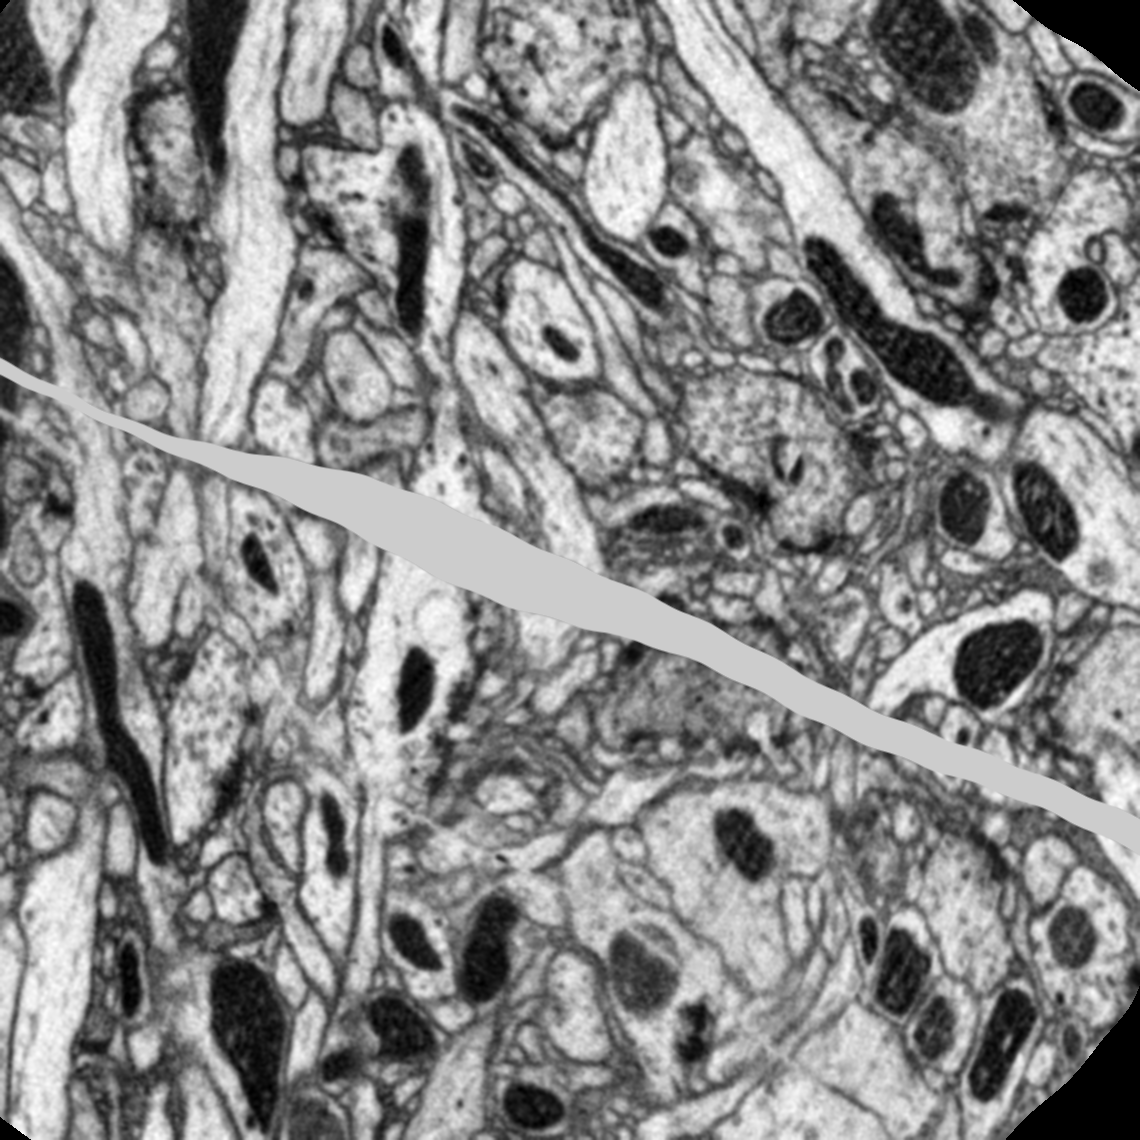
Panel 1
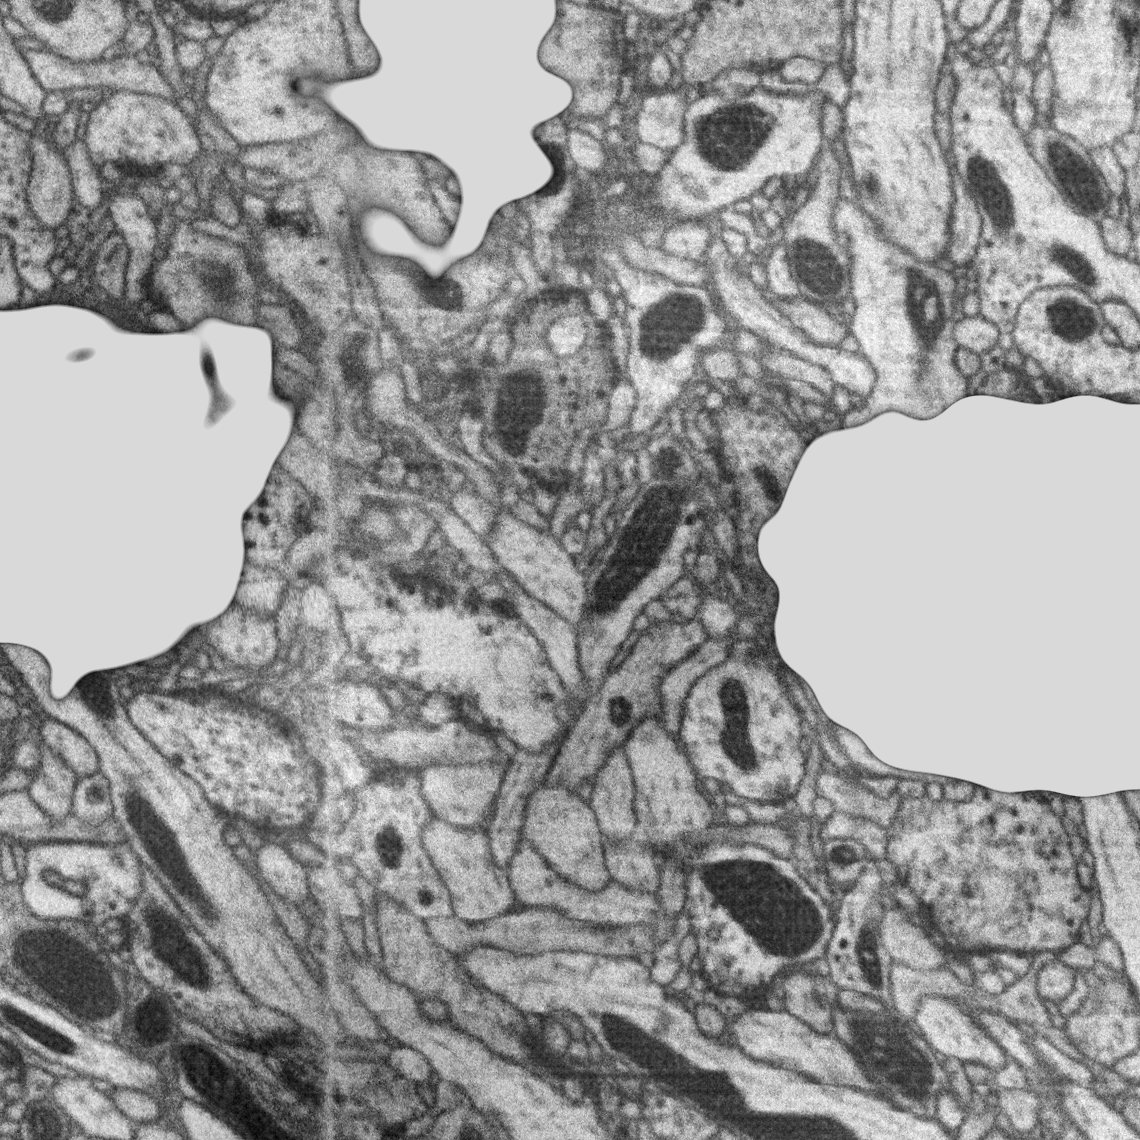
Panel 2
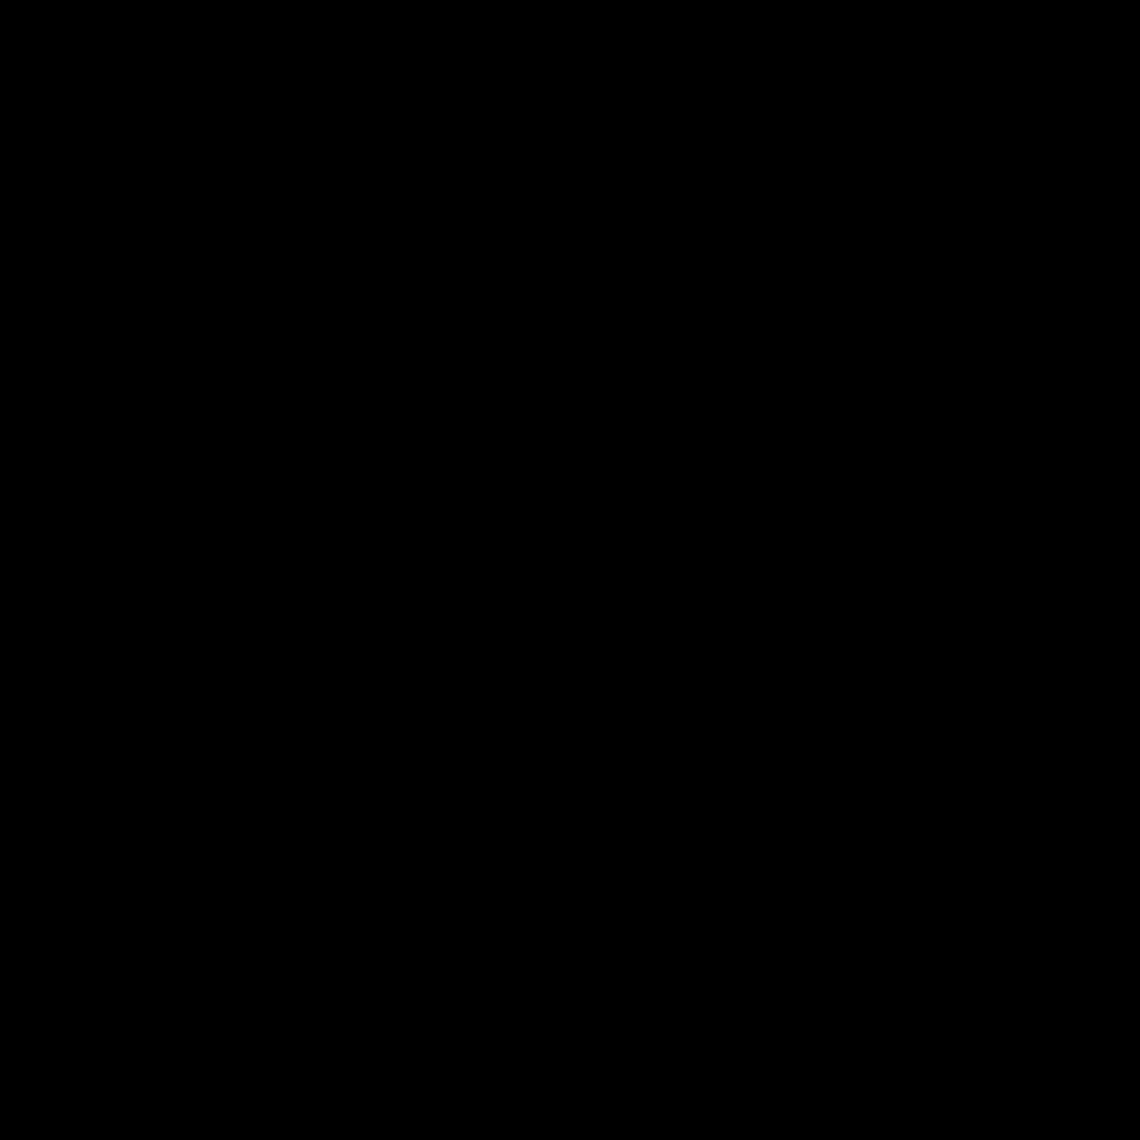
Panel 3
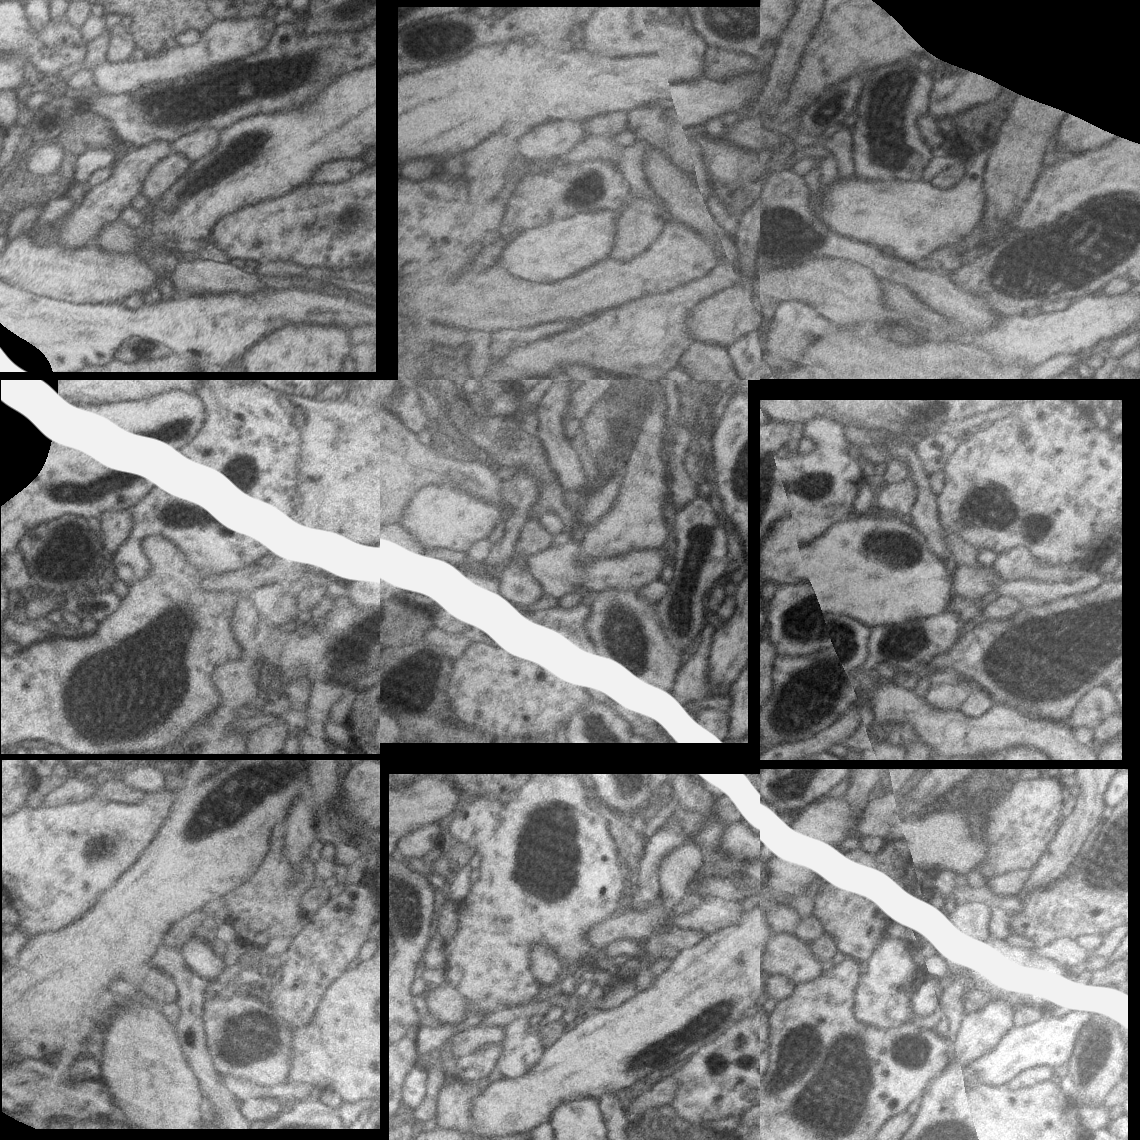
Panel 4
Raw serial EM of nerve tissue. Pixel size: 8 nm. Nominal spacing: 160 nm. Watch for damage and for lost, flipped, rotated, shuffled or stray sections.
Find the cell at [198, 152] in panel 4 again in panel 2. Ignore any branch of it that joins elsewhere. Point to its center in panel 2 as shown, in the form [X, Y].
[91, 805]

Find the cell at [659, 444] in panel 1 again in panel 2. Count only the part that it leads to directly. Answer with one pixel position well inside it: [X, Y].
[685, 598]

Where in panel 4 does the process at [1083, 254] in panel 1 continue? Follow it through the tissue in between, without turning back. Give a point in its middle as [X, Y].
[884, 995]

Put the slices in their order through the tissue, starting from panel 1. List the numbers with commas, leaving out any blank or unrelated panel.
1, 2, 4

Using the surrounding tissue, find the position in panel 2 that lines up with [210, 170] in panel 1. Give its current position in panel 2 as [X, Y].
[668, 1074]

